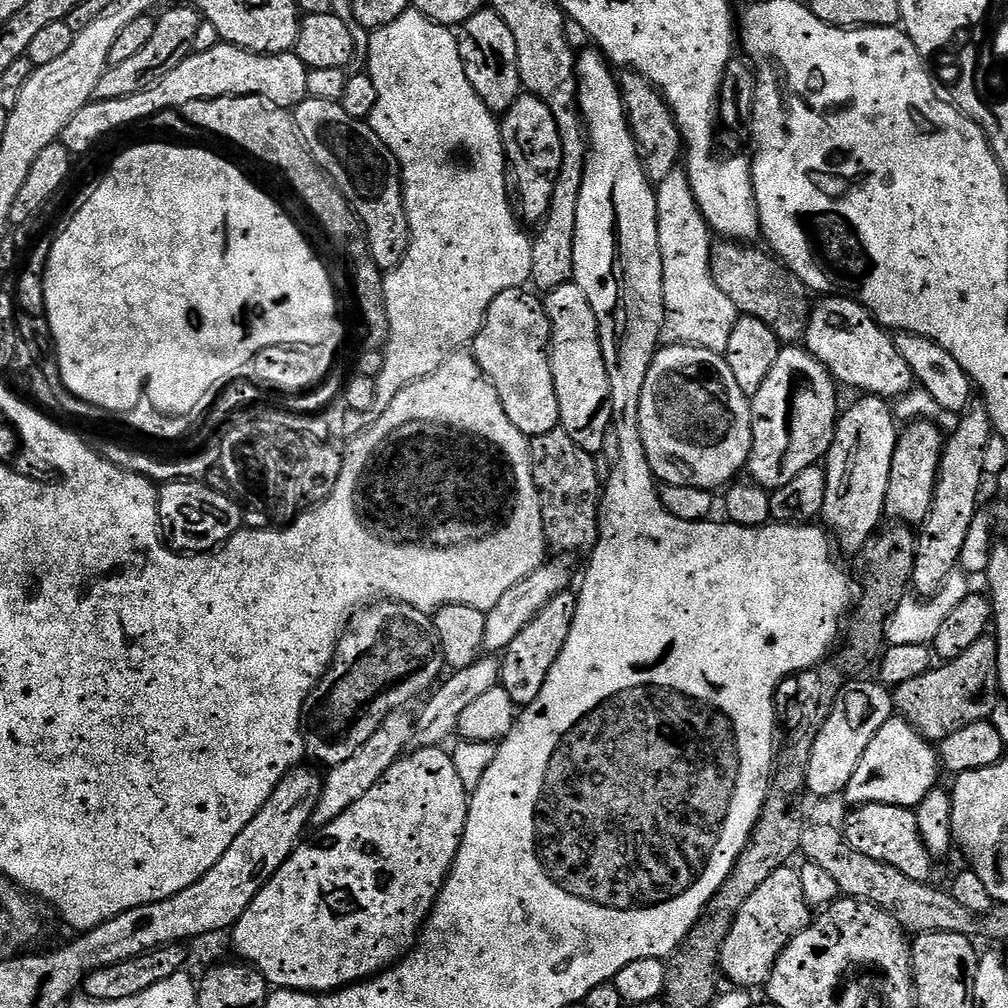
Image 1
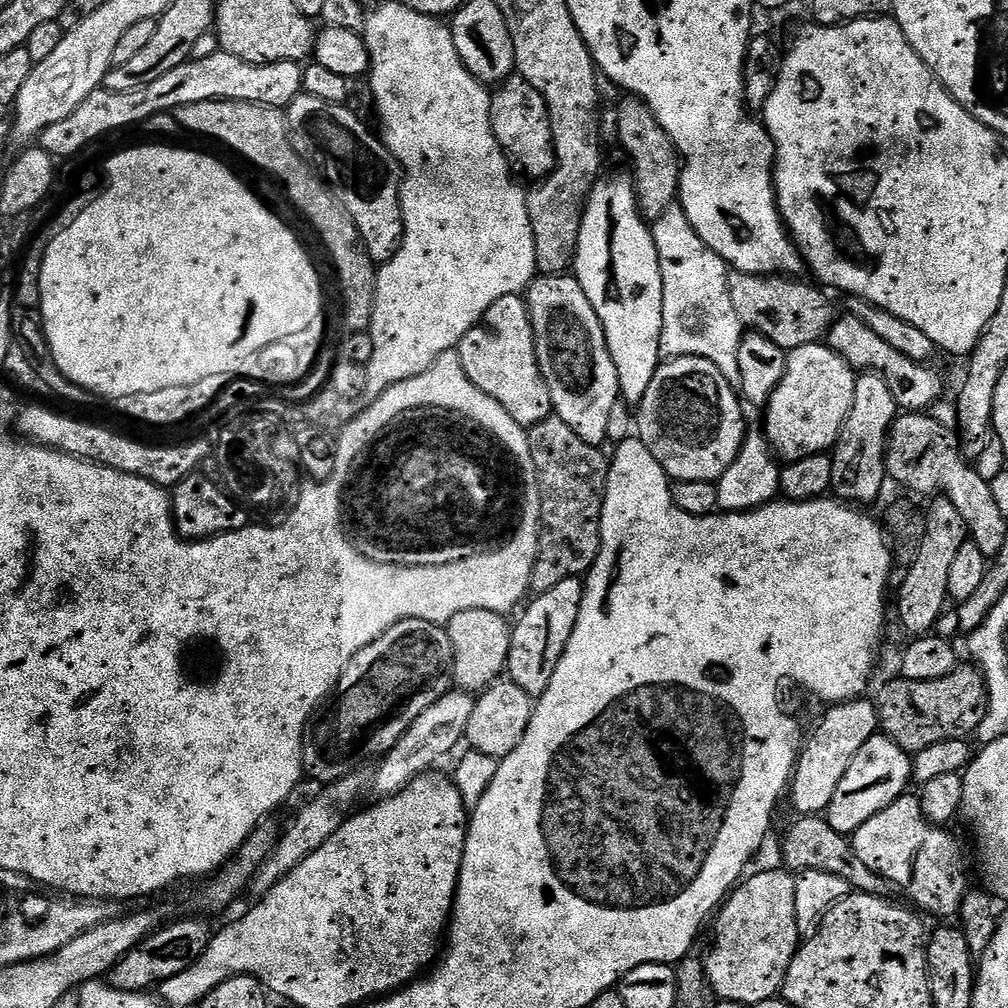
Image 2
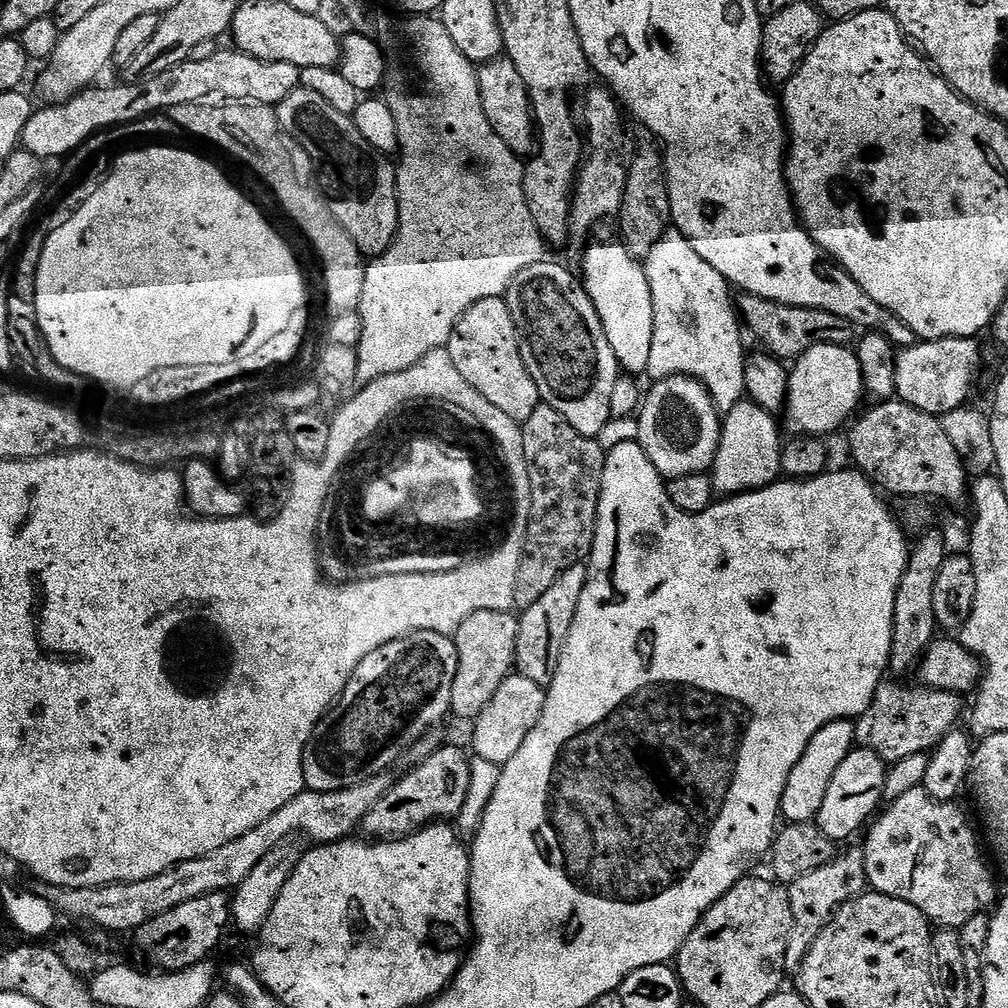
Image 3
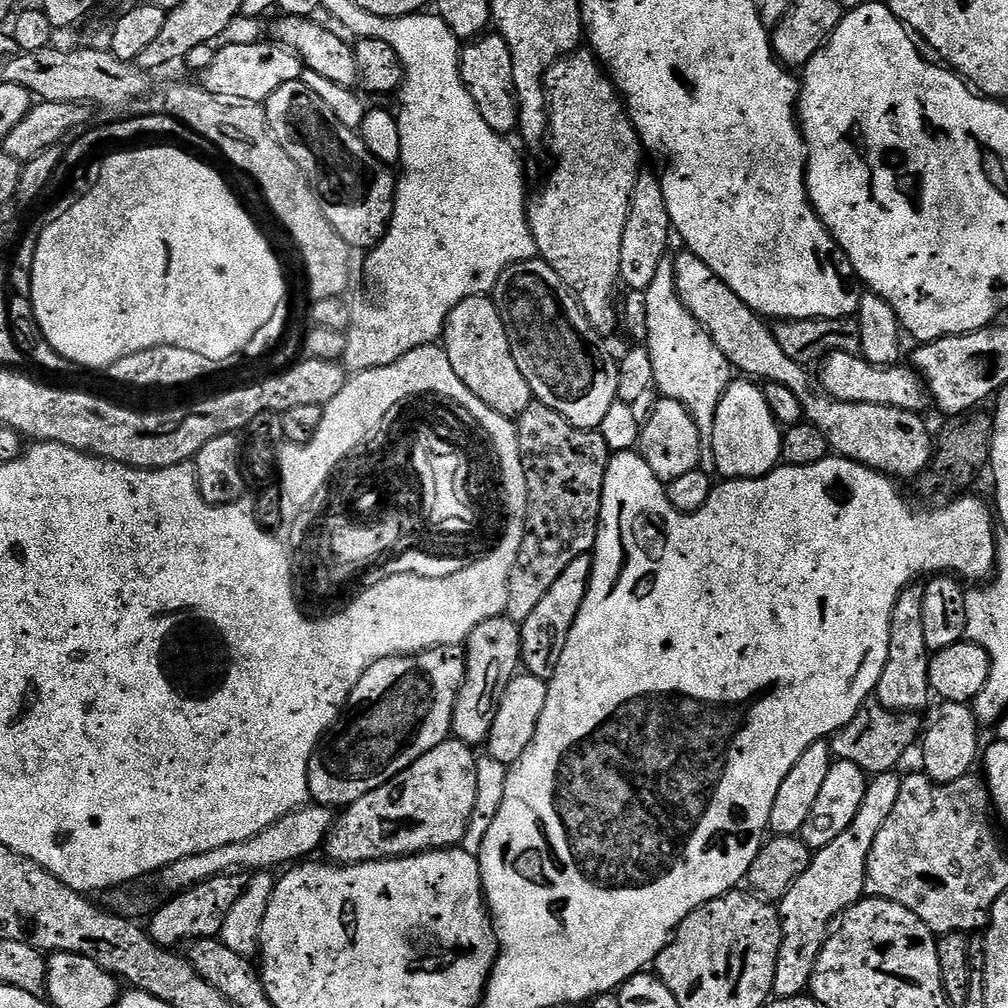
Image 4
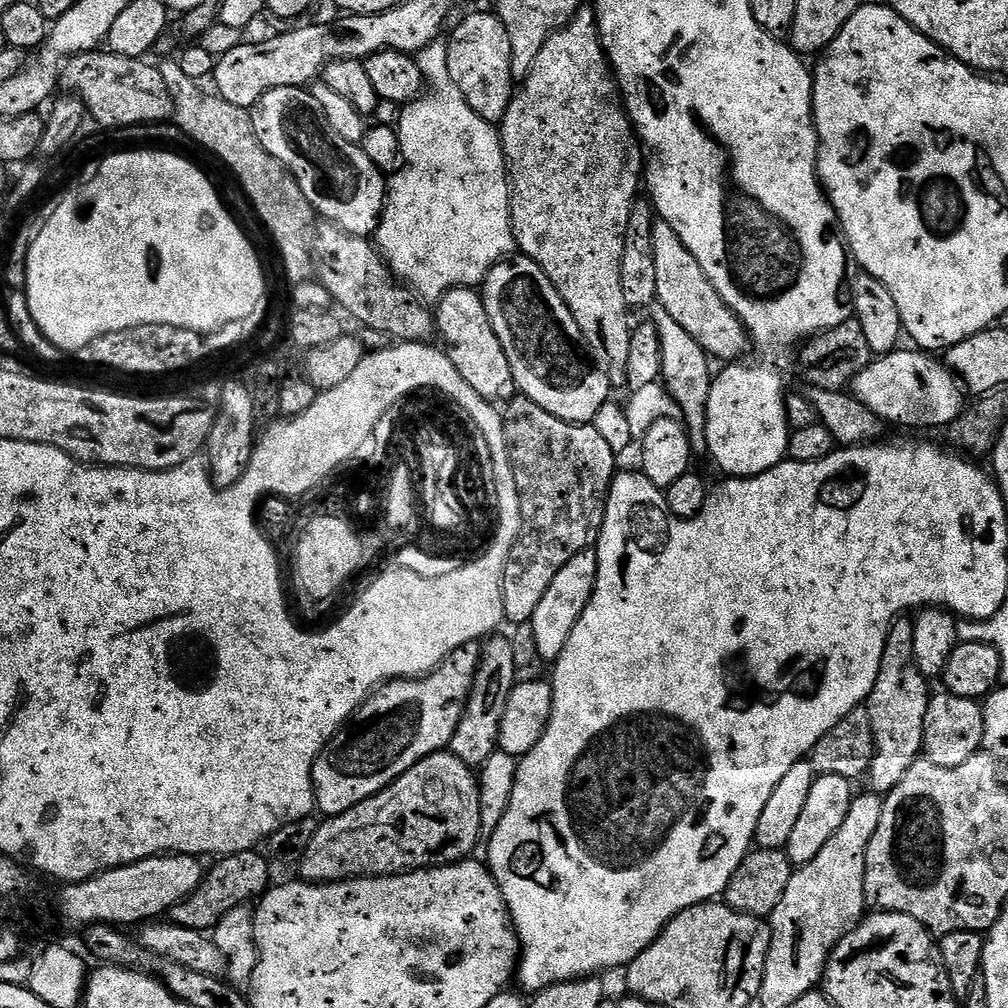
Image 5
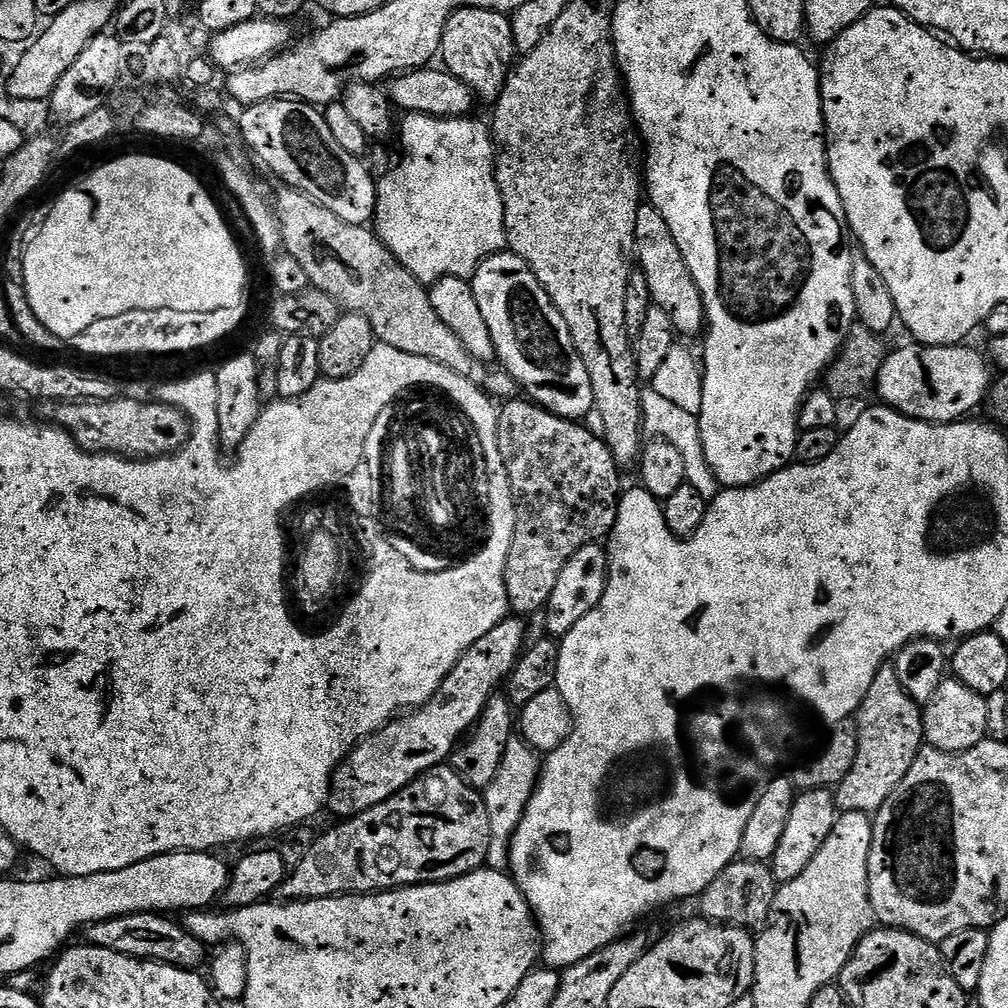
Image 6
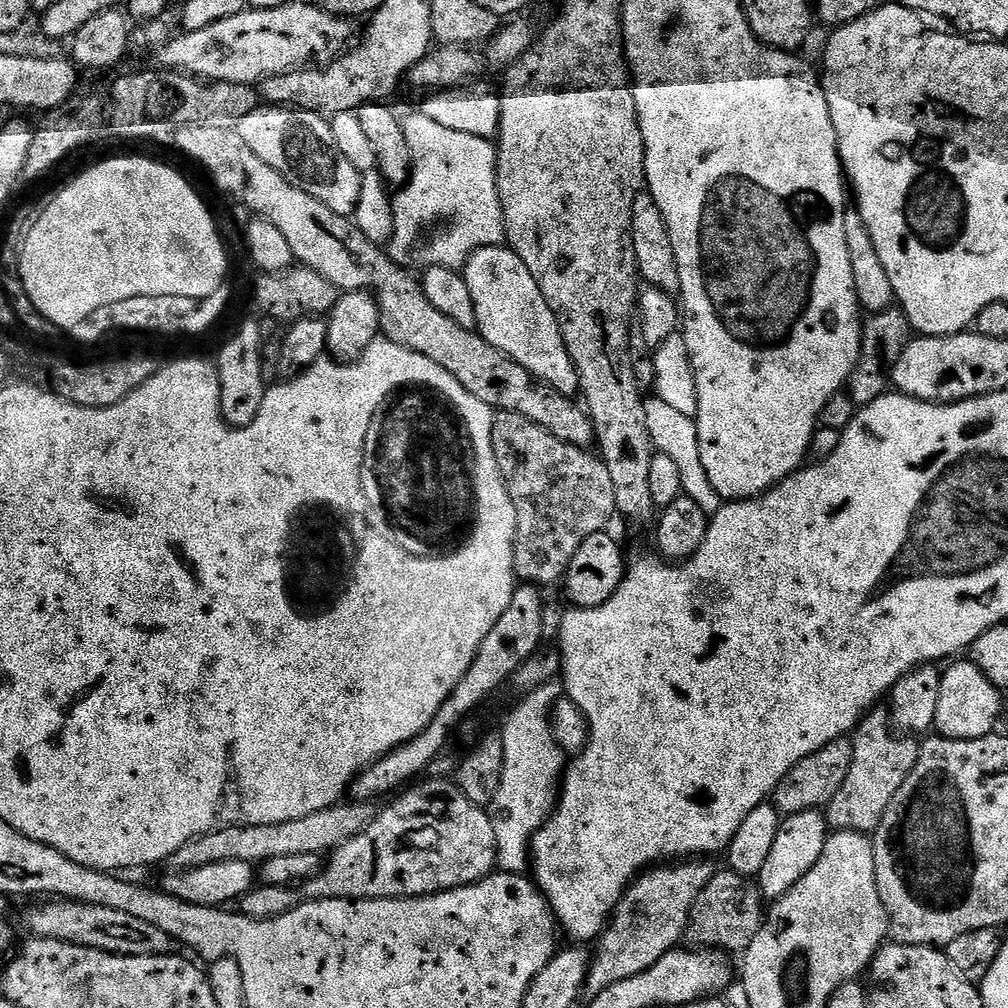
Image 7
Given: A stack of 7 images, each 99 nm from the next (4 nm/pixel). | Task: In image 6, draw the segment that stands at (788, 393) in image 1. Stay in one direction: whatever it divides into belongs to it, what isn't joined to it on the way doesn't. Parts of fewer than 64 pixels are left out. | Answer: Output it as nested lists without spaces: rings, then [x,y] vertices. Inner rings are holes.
[[[908,342],[897,352],[889,351],[876,379],[875,391],[887,407],[928,424],[955,424],[985,403],[994,379],[993,369],[984,356],[964,344],[918,344]]]

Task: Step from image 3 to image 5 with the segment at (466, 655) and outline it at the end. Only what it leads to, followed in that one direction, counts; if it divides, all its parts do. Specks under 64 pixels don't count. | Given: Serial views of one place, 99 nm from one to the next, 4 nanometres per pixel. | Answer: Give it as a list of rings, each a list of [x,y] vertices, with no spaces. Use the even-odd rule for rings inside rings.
[[[493,635],[483,645],[480,669],[476,672],[476,682],[472,687],[471,698],[468,699],[468,709],[464,711],[462,722],[450,745],[450,751],[458,758],[462,758],[462,762],[466,762],[473,770],[483,769],[484,765],[495,757],[492,755],[497,755],[502,716],[506,714],[506,702],[510,702],[510,694],[518,682],[516,648],[506,637],[500,635]]]

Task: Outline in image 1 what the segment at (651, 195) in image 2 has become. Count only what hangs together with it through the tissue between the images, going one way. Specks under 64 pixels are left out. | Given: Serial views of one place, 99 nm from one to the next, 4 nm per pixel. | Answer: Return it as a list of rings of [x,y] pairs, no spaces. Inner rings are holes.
[[[625,69],[618,78],[620,93],[623,98],[624,108],[627,110],[628,126],[636,140],[636,148],[644,163],[645,175],[649,181],[660,183],[675,169],[681,159],[683,140],[680,128],[677,126],[676,116],[670,110],[664,95],[659,89],[653,87],[644,75]]]

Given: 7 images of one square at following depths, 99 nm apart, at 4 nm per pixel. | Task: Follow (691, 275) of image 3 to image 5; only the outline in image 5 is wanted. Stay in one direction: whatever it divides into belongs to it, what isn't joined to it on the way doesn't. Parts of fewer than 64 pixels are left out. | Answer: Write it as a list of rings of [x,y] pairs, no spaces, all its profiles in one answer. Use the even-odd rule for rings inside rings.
[[[657,307],[655,311],[654,323],[658,330],[658,336],[662,338],[663,383],[679,405],[683,423],[689,431],[693,455],[698,458],[700,456],[707,457],[709,444],[706,440],[705,428],[707,426],[708,399],[714,379],[713,361],[704,348],[698,346],[698,342],[694,342],[694,338],[690,338],[690,334],[686,334],[686,330],[682,330],[682,326],[678,326],[678,322],[674,322],[674,318],[670,318],[670,314],[666,314],[664,308]]]

